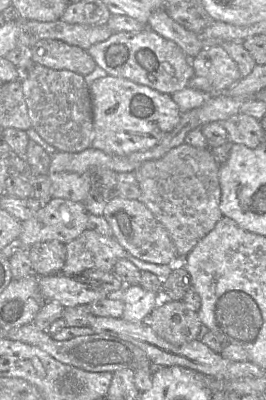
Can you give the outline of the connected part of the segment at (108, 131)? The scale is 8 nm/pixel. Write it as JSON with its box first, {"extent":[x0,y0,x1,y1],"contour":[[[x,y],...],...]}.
{"extent":[89,75,181,156],"contour":[[[106,75],[89,86],[93,135],[91,147],[110,155],[125,156],[156,146],[179,123],[181,112],[171,95],[122,77]]]}

